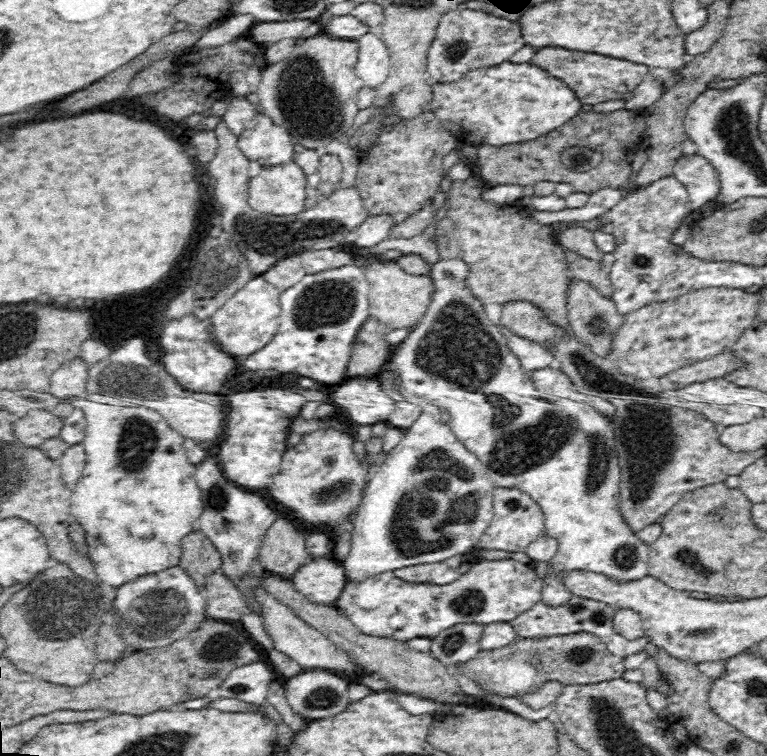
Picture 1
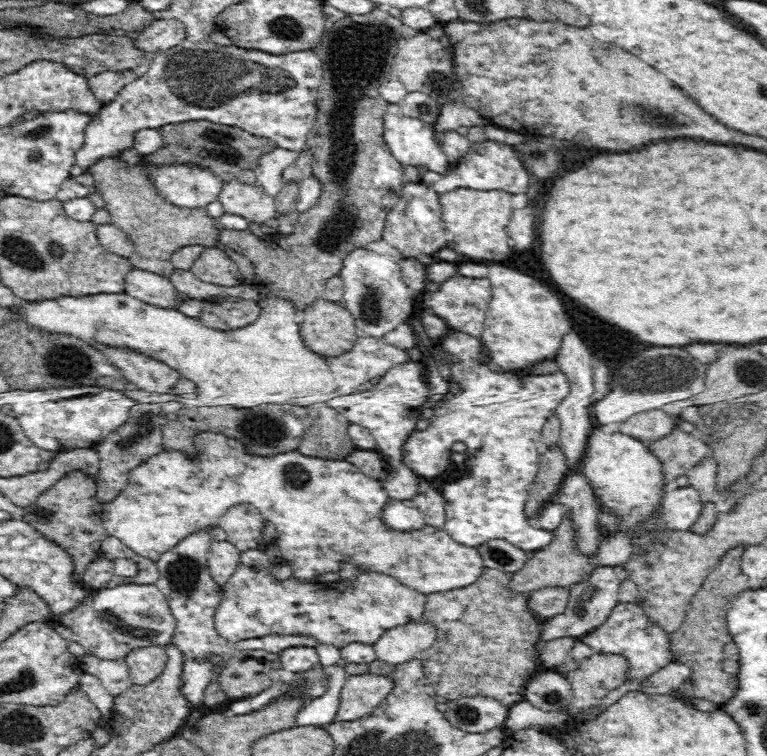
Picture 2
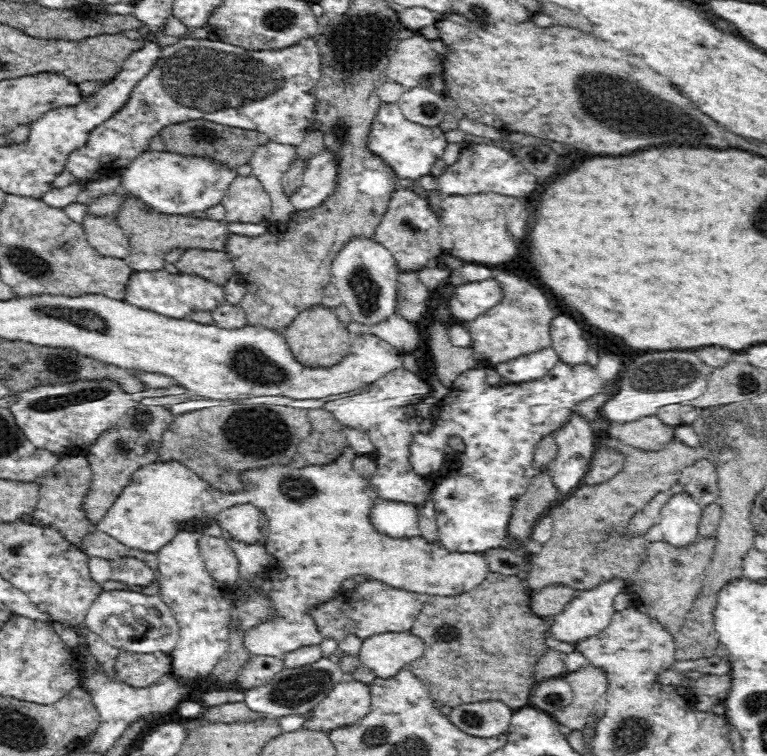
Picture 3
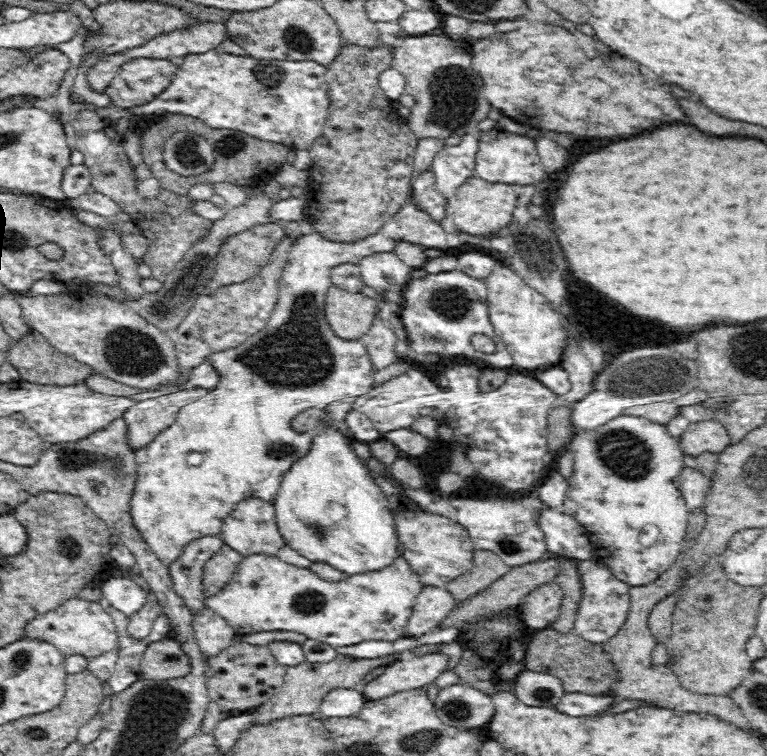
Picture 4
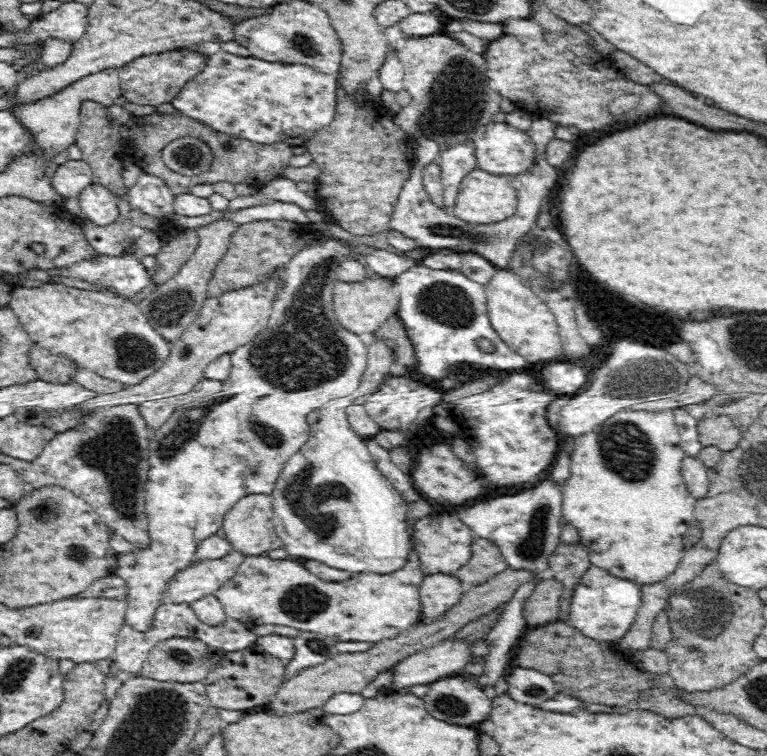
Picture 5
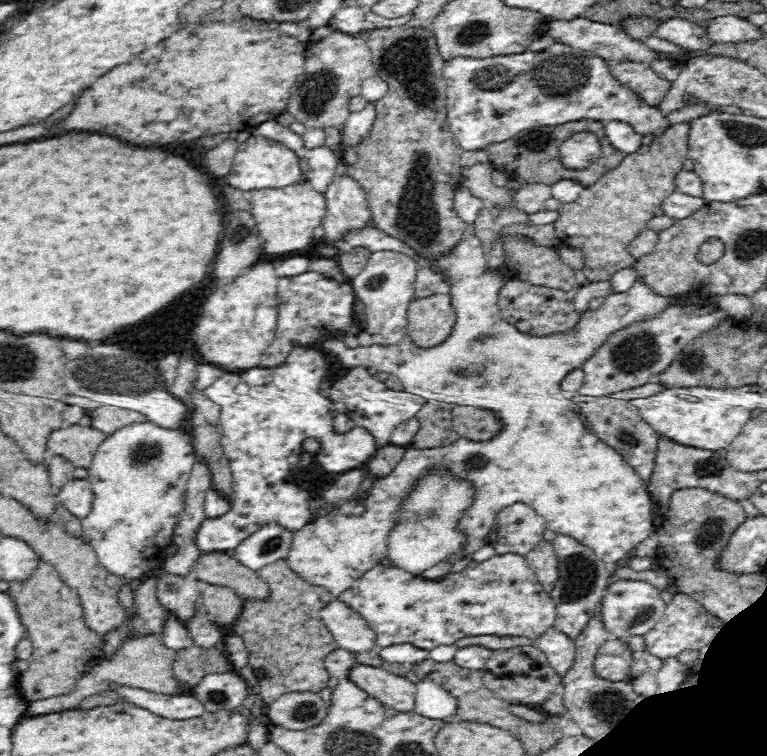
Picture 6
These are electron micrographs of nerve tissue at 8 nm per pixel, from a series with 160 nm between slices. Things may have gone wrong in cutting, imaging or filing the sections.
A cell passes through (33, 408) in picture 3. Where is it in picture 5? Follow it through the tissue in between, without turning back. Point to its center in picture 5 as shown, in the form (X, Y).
(57, 399)

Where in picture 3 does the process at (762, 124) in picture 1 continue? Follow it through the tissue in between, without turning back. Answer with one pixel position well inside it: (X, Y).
(28, 168)

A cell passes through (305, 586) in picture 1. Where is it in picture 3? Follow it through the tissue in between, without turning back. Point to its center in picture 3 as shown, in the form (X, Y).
(387, 655)

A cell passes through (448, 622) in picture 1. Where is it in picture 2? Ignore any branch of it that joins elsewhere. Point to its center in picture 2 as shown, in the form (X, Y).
(339, 613)

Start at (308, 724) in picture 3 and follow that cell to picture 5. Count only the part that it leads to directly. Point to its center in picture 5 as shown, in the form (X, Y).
(449, 658)

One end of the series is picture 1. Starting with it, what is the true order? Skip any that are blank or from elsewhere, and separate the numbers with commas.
1, 5, 4, 6, 2, 3

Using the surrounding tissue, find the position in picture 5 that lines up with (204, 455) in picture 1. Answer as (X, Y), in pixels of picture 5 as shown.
(562, 455)

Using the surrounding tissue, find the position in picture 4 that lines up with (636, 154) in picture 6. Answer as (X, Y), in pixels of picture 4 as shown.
(130, 154)

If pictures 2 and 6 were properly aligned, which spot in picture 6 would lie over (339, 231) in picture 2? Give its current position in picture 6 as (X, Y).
(427, 231)

